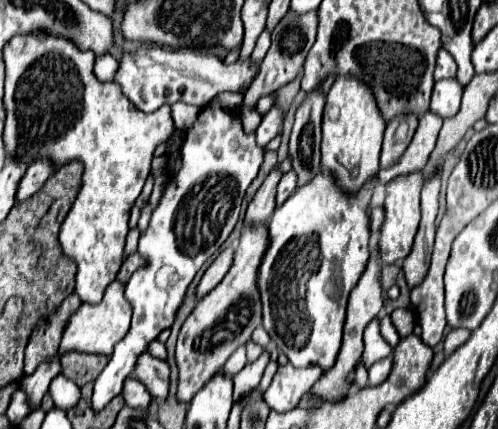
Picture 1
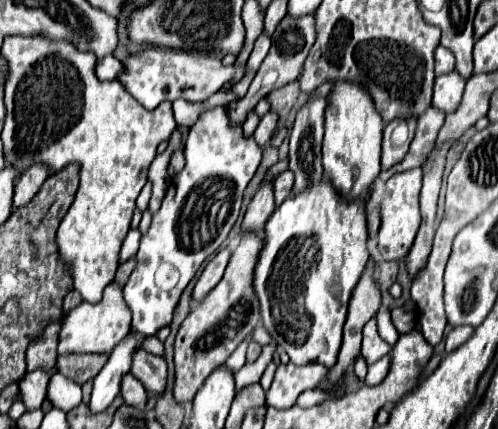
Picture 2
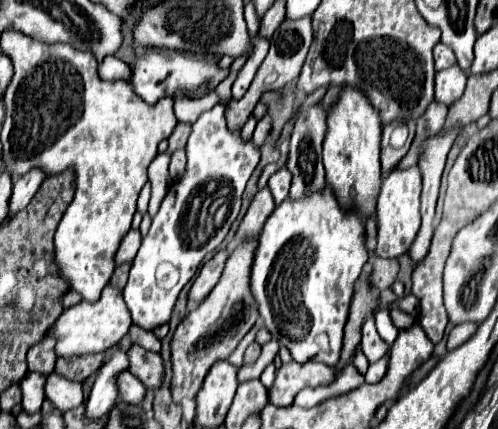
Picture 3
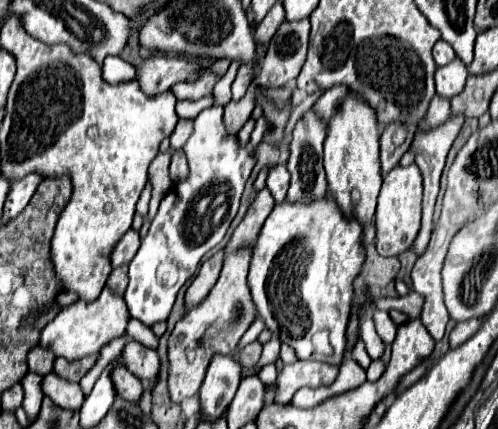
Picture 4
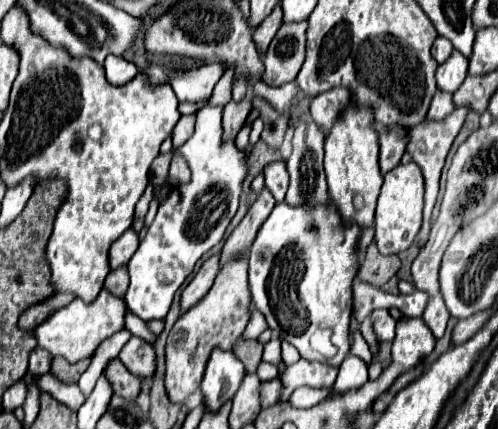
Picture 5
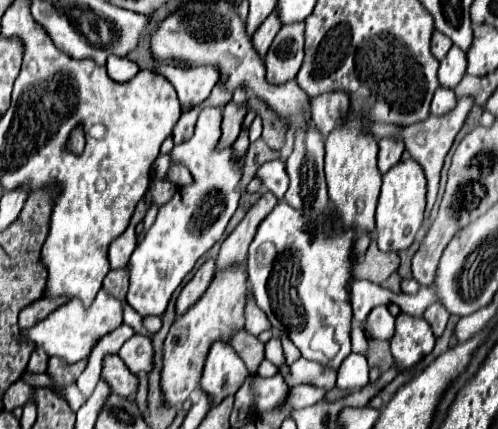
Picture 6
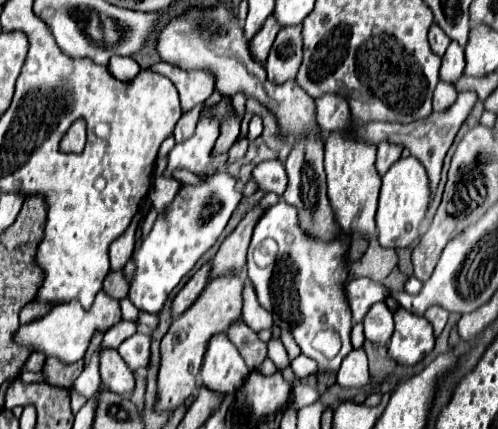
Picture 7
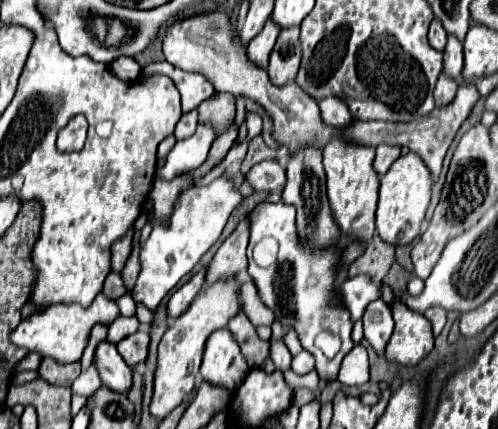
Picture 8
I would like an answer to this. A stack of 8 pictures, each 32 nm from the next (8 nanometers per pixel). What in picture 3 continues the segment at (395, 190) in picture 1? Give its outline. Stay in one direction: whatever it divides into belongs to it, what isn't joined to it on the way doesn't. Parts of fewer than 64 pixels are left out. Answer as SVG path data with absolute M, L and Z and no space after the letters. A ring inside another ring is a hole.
M418 166L408 170L392 172L384 184L378 198L378 246L376 252L380 258L400 258L406 254L420 228L420 190L422 174Z

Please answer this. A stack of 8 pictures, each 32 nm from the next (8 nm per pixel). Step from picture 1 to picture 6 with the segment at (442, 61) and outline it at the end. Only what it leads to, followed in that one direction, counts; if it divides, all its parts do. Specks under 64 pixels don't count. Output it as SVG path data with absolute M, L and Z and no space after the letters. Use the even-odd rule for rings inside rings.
M434 30L434 36L432 36L432 54L438 58L438 60L442 60L444 58L444 54L448 54L448 48L452 46L452 42L444 36L444 34L440 34L438 30Z

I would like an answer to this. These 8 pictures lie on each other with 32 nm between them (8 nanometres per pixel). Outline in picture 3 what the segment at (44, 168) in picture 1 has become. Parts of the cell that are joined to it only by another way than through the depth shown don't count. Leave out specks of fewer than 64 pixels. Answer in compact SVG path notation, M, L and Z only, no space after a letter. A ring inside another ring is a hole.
M34 168L32 172L26 172L24 176L14 180L14 190L10 198L10 216L14 216L20 208L28 206L28 202L32 200L32 196L38 192L40 184L44 182L44 178L46 178L44 172Z

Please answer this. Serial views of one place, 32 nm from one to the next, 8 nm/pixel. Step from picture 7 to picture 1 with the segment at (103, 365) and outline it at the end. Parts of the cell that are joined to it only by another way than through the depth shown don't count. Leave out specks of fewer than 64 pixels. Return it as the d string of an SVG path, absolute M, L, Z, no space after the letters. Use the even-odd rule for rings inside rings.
M128 378L128 380L124 382L122 396L124 396L124 400L126 400L126 404L128 404L130 408L142 408L142 410L146 410L146 408L150 406L150 402L152 402L150 392L146 392L144 384L140 384L140 382L134 380L134 378Z

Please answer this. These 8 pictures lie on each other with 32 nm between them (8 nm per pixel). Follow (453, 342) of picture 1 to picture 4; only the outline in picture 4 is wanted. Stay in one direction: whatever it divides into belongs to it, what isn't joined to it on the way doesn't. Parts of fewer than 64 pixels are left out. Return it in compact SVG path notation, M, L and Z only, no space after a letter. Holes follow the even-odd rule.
M472 318L472 320L466 320L466 322L458 322L454 326L454 330L450 332L450 348L456 348L460 344L464 344L472 334L476 334L476 330L480 328L482 320L480 318Z

